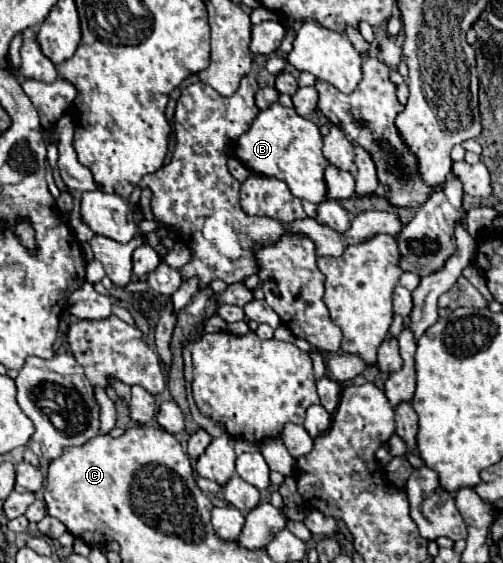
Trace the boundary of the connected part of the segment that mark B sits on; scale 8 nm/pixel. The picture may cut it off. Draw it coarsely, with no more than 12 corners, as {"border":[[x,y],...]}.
{"border":[[273,103],[237,157],[315,205],[325,201],[319,127]]}

